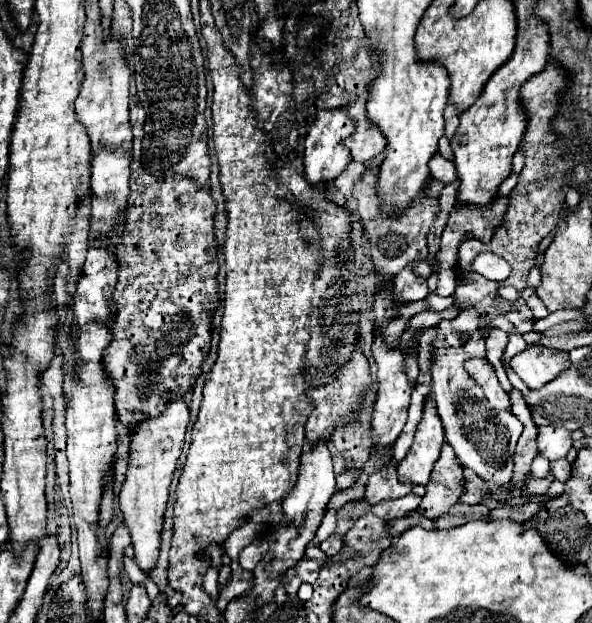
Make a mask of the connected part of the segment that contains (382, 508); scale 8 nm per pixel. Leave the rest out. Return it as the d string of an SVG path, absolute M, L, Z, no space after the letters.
M408 493L404 497L392 501L383 501L380 505L372 507L372 513L384 521L389 521L398 517L404 517L407 513L418 509L422 498L416 497L414 493Z

